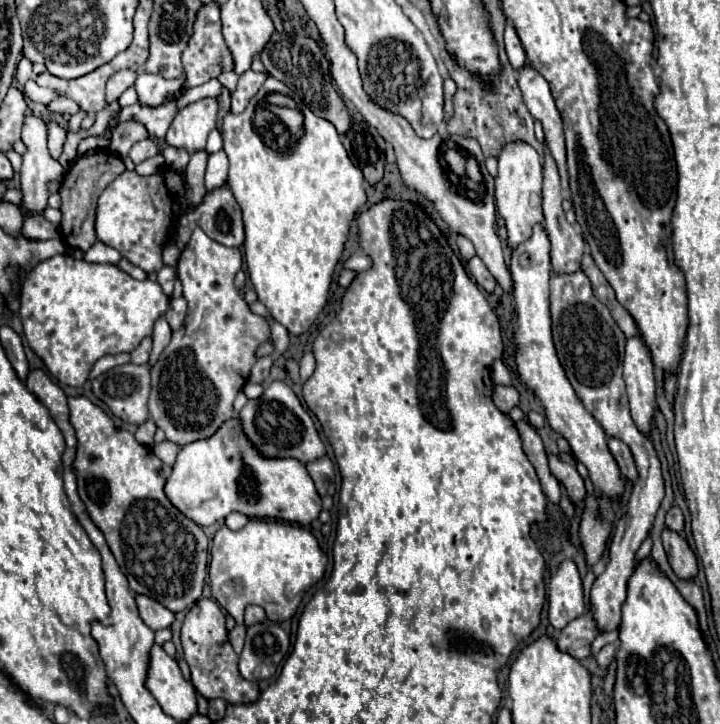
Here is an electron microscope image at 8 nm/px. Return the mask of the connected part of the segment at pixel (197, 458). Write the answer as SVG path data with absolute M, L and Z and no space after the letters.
M238 418L226 420L212 438L180 448L164 492L168 500L198 526L210 526L224 520L230 512L306 526L316 520L322 510L320 496L306 466L294 458L262 458L244 436Z

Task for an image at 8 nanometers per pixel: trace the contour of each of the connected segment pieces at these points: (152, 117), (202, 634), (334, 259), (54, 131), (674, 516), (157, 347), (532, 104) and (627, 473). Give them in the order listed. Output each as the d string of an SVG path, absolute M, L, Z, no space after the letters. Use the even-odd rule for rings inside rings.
M168 102L168 104L160 104L156 108L144 108L140 104L134 104L134 106L128 106L124 108L122 112L119 112L118 122L125 122L131 119L142 122L150 136L152 138L164 138L166 136L166 130L170 128L174 116L178 112L178 104L176 102Z
M200 598L182 624L182 648L184 658L190 666L190 682L198 694L206 700L222 698L228 704L252 704L260 698L258 682L248 682L238 672L238 654L228 642L228 630L224 624L224 614L218 604L208 598Z
M274 92L258 102L254 124L252 108L238 116L228 112L222 118L220 132L230 160L228 186L242 210L246 230L244 258L256 296L274 320L290 334L300 336L326 306L332 274L350 236L350 222L366 204L364 176L350 162L336 128L324 118L314 116L310 108L304 108L302 114L298 102L286 94ZM290 118L300 120L294 134L290 132L294 126L288 124ZM280 124L288 132L276 134L274 128Z
M56 122L48 124L48 148L50 148L50 156L56 160L62 154L62 146L66 140L66 130L62 130Z
M672 506L668 510L668 514L666 514L666 528L682 534L682 530L684 530L684 518L682 518L682 510L678 506Z
M160 318L154 326L154 336L152 336L152 350L150 350L150 358L148 358L148 368L152 368L160 356L160 352L168 346L168 340L170 340L170 326L166 324L164 318Z
M524 64L518 72L518 86L524 96L524 104L530 114L542 122L546 132L546 144L558 164L562 188L568 190L568 172L566 172L566 148L564 148L564 132L562 132L562 118L550 94L548 82L536 72L530 64Z
M616 438L608 440L608 448L610 448L610 452L612 452L612 456L614 456L614 460L616 460L618 468L620 468L620 474L624 478L628 478L630 482L636 482L638 472L636 472L636 466L634 466L634 458L632 458L630 448L624 442L616 440Z

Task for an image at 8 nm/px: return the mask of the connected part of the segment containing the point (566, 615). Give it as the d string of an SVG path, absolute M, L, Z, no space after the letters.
M564 560L548 584L548 620L562 630L570 620L584 614L582 580L572 560Z

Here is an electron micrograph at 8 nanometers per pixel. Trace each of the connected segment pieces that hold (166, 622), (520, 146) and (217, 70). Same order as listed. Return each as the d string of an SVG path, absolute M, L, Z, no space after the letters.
M134 596L136 606L138 606L138 614L144 620L144 624L148 624L152 630L162 630L168 628L174 622L174 614L164 608L160 602L148 598L148 596Z
M526 142L506 144L498 158L498 178L496 178L496 210L506 222L508 248L514 250L528 236L532 236L532 226L542 224L542 156Z
M210 2L202 4L200 10L196 12L194 20L194 34L188 40L188 46L182 54L182 64L184 64L184 82L180 92L176 92L176 98L180 98L188 88L200 86L212 78L218 78L222 72L234 70L234 58L226 46L226 40L222 36L222 20L220 20L220 4Z

